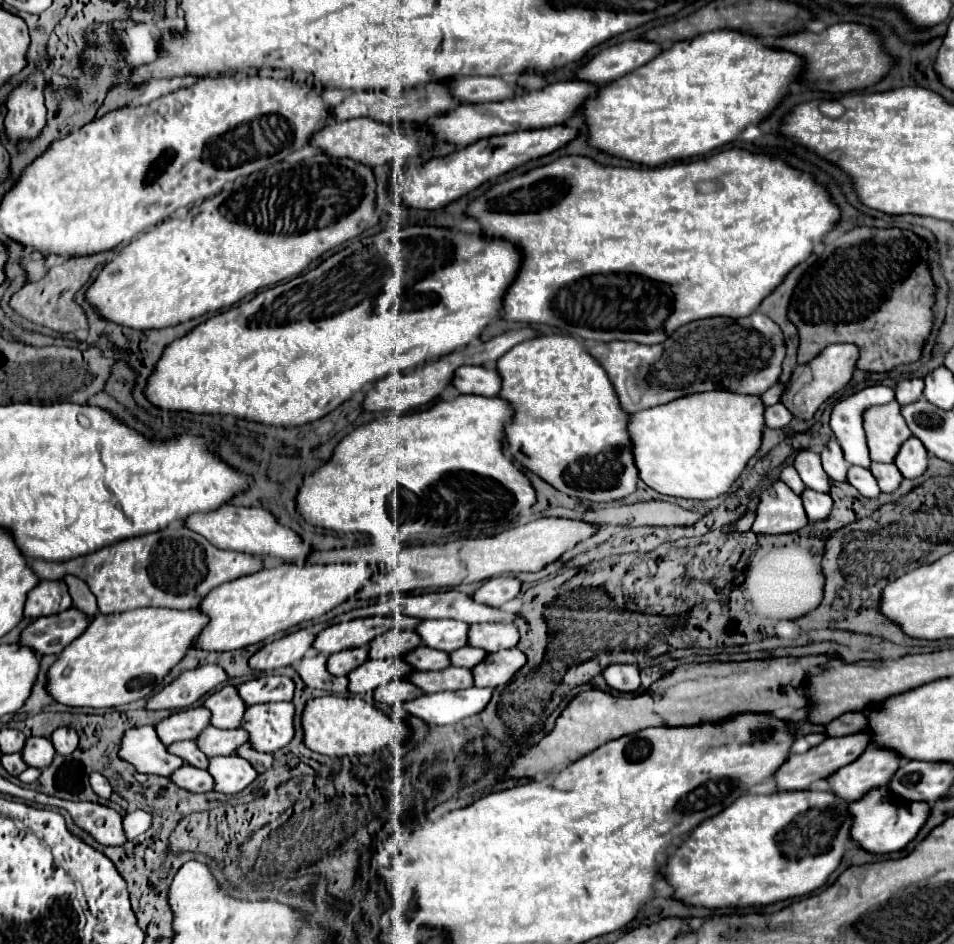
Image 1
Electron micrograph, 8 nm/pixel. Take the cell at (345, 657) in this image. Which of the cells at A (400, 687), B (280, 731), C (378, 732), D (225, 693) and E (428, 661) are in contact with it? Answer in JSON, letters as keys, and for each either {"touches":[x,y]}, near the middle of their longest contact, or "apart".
{"A":"apart","B":"apart","C":"apart","D":"apart","E":"apart"}

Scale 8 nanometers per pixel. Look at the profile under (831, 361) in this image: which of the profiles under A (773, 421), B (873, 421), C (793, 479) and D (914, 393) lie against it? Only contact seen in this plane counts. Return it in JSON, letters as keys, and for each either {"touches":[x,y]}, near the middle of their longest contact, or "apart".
{"A":{"touches":[787,408]},"B":"apart","C":"apart","D":"apart"}

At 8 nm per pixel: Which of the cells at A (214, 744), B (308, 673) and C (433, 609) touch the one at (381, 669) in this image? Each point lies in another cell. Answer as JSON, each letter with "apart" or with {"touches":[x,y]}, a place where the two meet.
{"A":"apart","B":{"touches":[348,683]},"C":"apart"}

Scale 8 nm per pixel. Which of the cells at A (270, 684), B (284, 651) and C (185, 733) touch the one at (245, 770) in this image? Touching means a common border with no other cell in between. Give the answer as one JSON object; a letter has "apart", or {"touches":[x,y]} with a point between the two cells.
{"A":"apart","B":"apart","C":"apart"}

